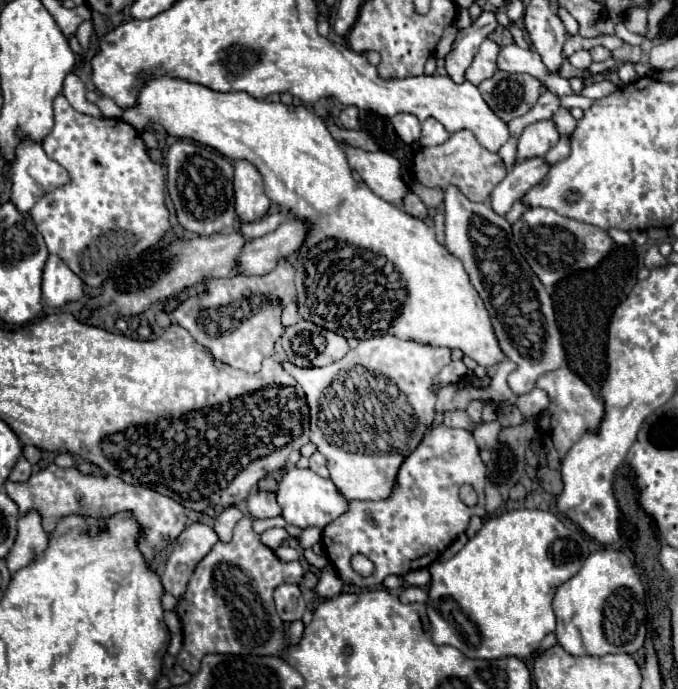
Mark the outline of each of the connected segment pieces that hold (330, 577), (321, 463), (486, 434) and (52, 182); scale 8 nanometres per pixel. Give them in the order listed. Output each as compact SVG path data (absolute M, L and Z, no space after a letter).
M321 570L319 581L314 591L324 600L338 595L344 586L345 583L336 573L328 570Z
M314 453L310 457L310 469L314 473L318 473L320 477L328 477L328 469L326 469L326 459L320 455L320 453Z
M498 421L480 425L480 427L474 431L474 439L476 439L478 447L480 447L480 449L490 449L490 447L496 443L498 431L500 431L500 423L498 423Z
M24 139L16 149L16 163L10 169L12 201L20 213L30 213L32 207L54 189L68 183L68 173L50 159L38 143Z

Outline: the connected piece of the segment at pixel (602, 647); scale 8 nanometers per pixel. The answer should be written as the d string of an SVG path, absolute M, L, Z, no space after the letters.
M600 549L586 557L580 571L558 587L554 601L556 639L570 655L636 653L646 637L644 587L630 559L618 549Z

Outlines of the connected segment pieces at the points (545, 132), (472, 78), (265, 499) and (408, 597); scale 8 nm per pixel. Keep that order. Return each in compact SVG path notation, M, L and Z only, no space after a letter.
M550 119L532 123L522 131L522 135L518 139L516 157L520 161L524 161L524 159L532 159L536 155L546 155L556 145L556 141L558 141L558 131Z
M484 39L472 65L466 69L466 79L474 85L480 85L484 79L496 73L496 57L500 47L492 39Z
M254 493L248 497L248 511L252 517L276 517L280 515L280 507L276 503L274 493Z
M412 586L404 588L403 592L399 596L399 599L402 603L425 603L427 598L428 594L424 589Z

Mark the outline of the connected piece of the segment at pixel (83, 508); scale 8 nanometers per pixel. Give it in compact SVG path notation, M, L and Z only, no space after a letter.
M50 463L46 469L32 473L32 477L24 483L4 483L6 493L14 499L14 503L20 507L20 511L38 511L42 517L42 527L48 535L56 531L56 525L60 519L70 515L82 515L82 517L112 517L116 513L128 511L140 525L140 533L152 535L158 539L158 543L138 543L138 549L142 551L146 561L152 561L154 555L158 555L162 549L166 549L186 527L188 511L178 501L160 495L158 491L146 489L142 485L128 485L120 477L114 475L96 475L96 473L82 473L76 465L64 469L56 463Z

